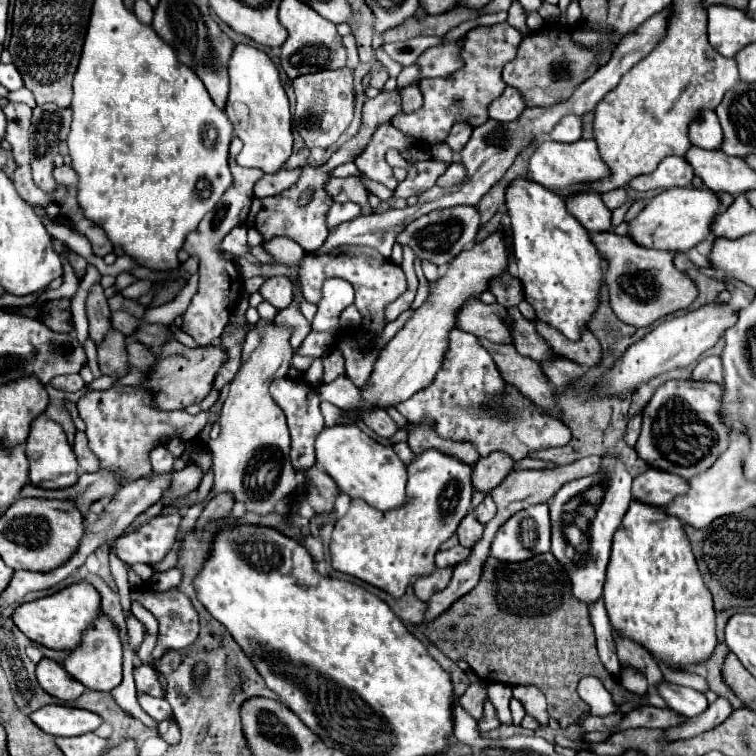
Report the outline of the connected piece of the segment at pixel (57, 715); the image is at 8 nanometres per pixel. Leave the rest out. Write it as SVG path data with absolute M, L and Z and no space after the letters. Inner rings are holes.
M45 705L31 713L37 727L53 737L77 737L95 731L103 721L95 713L67 705Z

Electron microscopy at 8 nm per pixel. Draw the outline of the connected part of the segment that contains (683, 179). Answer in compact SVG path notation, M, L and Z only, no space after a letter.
M665 157L659 167L649 175L635 177L629 187L637 191L651 191L651 189L669 189L669 187L687 187L693 179L693 167L685 161L685 157Z

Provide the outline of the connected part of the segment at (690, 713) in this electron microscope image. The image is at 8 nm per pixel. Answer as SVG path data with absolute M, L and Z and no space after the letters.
M661 681L657 685L657 691L661 693L661 697L665 699L667 707L685 715L685 717L695 717L699 713L703 713L707 709L707 699L701 691L695 691L691 687L681 687L669 681Z

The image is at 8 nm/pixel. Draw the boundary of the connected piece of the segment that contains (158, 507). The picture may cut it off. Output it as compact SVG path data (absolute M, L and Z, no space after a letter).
M159 500L153 506L151 506L146 512L140 514L134 520L134 522L124 531L124 535L129 533L130 531L137 529L139 525L142 524L144 521L158 515L161 512L161 510L162 510L162 504L161 504L161 500Z

